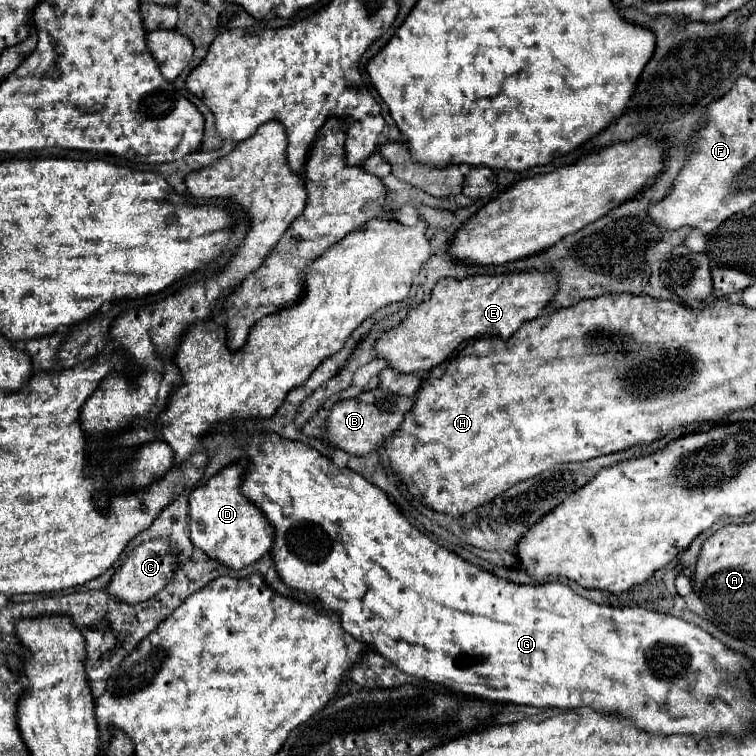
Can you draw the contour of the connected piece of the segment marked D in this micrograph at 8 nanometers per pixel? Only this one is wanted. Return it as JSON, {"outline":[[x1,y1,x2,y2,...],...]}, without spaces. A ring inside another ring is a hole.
{"outline":[[233,464,217,472,207,484,195,488,189,494,189,528,193,546,201,548,209,558,223,562,229,568,241,570,263,554,271,552,275,530,267,522,265,514,241,494,241,482,247,474,245,464]]}

